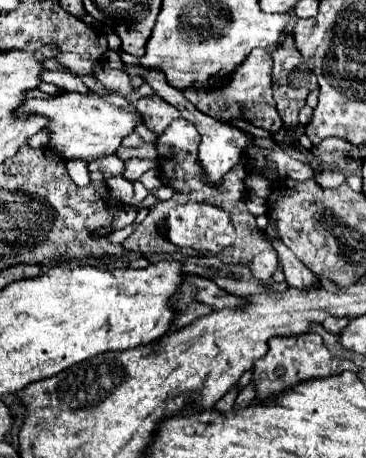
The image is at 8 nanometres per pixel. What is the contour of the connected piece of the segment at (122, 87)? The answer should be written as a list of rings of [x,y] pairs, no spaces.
[[[95,67],[95,73],[97,73],[97,79],[109,89],[109,91],[113,91],[113,93],[117,93],[117,95],[121,95],[121,97],[127,97],[127,95],[131,95],[131,93],[135,93],[135,91],[139,91],[139,87],[133,87],[133,83],[129,81],[129,77],[127,77],[127,81],[125,81],[125,73],[123,71],[111,71],[109,67]]]

